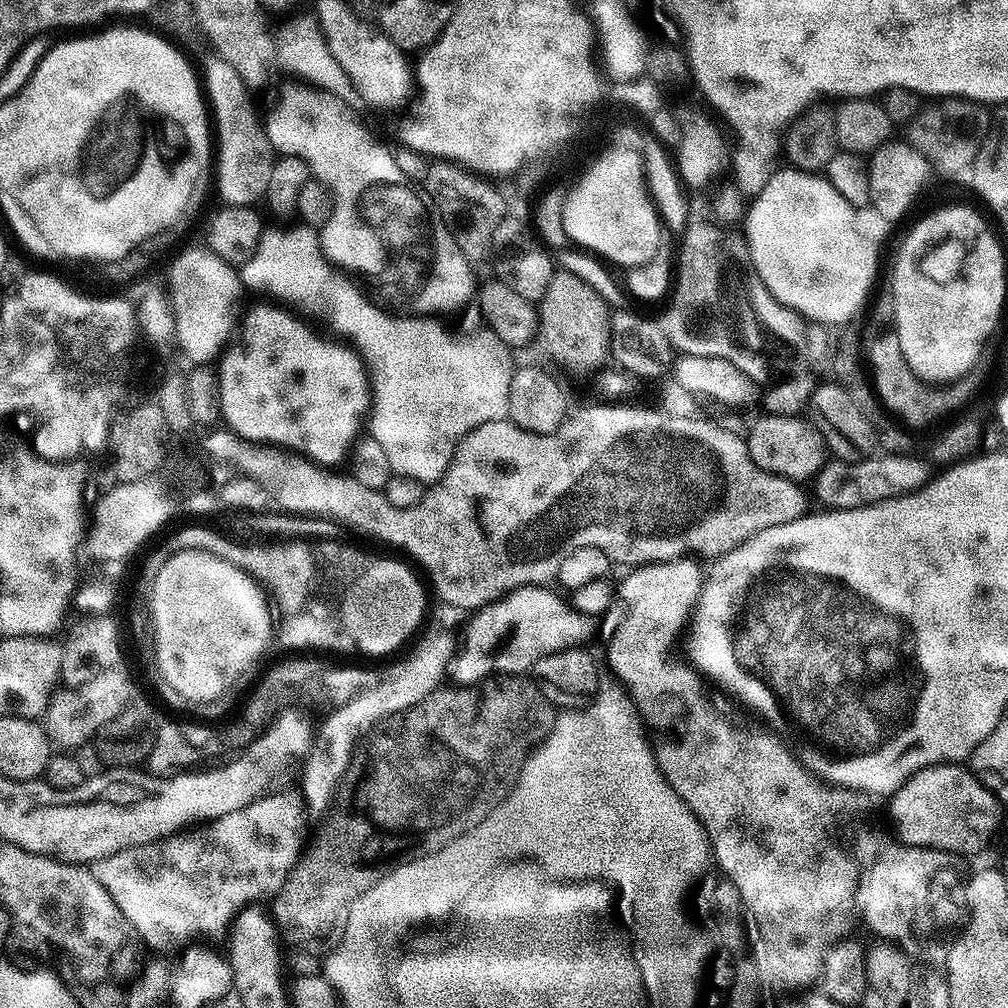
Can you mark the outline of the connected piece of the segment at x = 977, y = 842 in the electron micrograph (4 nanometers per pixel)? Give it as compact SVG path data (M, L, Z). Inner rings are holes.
M935 764L916 772L890 797L892 803L892 824L896 827L899 843L908 844L911 848L937 848L950 852L957 857L972 856L980 852L996 836L1000 828L1000 819L1004 812L1000 809L1000 800L983 784L977 773L954 764Z

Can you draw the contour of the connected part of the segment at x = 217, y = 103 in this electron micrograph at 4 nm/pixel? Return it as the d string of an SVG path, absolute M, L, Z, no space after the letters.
M209 54L204 60L202 88L214 121L216 188L225 205L255 205L255 200L265 199L274 163L274 149L265 125L256 117L256 108L248 97L251 96L250 89L242 82L238 70L215 54Z

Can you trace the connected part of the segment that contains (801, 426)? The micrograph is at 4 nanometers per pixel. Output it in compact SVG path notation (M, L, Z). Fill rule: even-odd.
M760 414L756 421L752 420L747 425L746 439L753 462L762 470L787 480L811 481L826 463L826 445L822 434L813 426L811 419L803 415Z

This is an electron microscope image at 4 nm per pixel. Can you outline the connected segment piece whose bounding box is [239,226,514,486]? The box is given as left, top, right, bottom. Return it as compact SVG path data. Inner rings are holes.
M307 226L299 227L288 228L285 232L270 227L264 230L255 254L239 269L240 283L248 290L261 288L273 296L273 301L305 317L321 320L328 324L330 331L341 336L337 336L341 341L351 345L364 363L370 385L372 417L367 417L367 431L382 445L395 475L418 478L425 486L431 485L448 469L456 446L465 434L475 430L479 424L507 417L510 378L514 371L513 349L489 330L483 330L477 334L476 340L463 344L439 324L439 319L393 314L377 306L351 284L353 281L343 271L328 263L320 250L319 235Z

